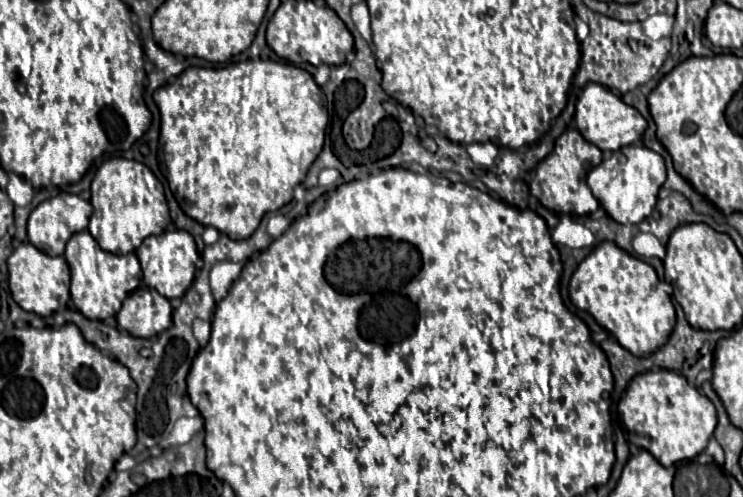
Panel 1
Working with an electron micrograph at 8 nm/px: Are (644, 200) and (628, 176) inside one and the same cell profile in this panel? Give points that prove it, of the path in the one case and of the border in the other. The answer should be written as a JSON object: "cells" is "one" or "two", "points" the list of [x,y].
{"cells":"one","points":[[640,187]]}

